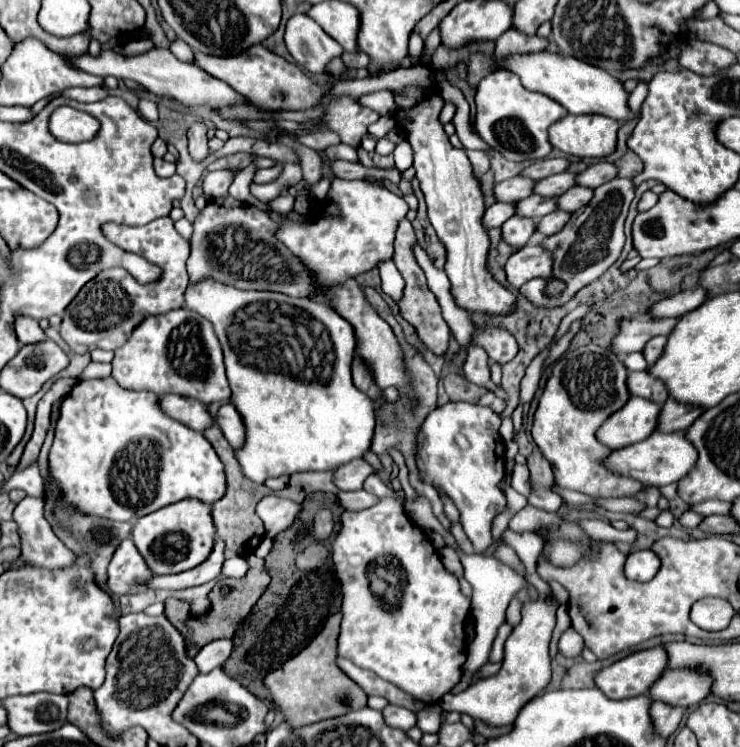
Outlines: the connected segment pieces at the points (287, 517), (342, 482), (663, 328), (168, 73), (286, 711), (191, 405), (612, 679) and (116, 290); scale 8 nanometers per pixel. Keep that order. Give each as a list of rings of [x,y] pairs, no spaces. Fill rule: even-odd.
[[[267,495],[265,499],[261,499],[257,503],[257,515],[265,523],[265,535],[273,539],[277,533],[287,529],[297,517],[299,509],[301,509],[299,503],[293,503],[277,495]]]
[[[353,459],[337,469],[335,483],[341,491],[357,491],[363,487],[363,481],[373,473],[375,473],[375,469],[367,461]]]
[[[651,317],[647,321],[621,321],[621,331],[613,339],[613,353],[641,353],[645,343],[657,335],[669,335],[675,325],[677,317]]]
[[[103,49],[97,57],[83,53],[83,55],[67,55],[67,61],[79,69],[79,71],[87,71],[91,75],[99,75],[99,77],[107,77],[113,75],[117,79],[131,79],[135,83],[139,83],[141,87],[149,89],[151,93],[159,95],[159,97],[175,97],[179,103],[183,105],[197,105],[197,103],[211,103],[215,107],[229,107],[229,105],[237,105],[243,103],[245,97],[237,95],[237,91],[233,91],[227,83],[221,83],[219,79],[213,79],[211,75],[205,75],[205,71],[197,69],[193,63],[185,63],[179,61],[169,49],[151,49],[147,53],[141,55],[119,55],[113,53],[109,49]]]
[[[341,613],[331,615],[309,647],[305,647],[299,655],[295,655],[265,677],[265,687],[271,691],[275,705],[283,711],[285,721],[293,723],[295,727],[341,717],[367,705],[367,693],[337,667],[339,623]]]
[[[165,395],[159,401],[161,409],[171,415],[173,419],[181,421],[183,425],[195,429],[195,431],[205,431],[215,423],[215,417],[209,413],[209,407],[197,399],[191,397],[181,397],[181,395]]]
[[[663,647],[637,651],[605,669],[595,677],[595,683],[611,699],[647,695],[653,683],[667,669],[669,655]]]
[[[159,217],[143,227],[103,223],[101,231],[111,243],[117,243],[123,251],[143,255],[151,263],[157,263],[163,269],[163,277],[157,287],[143,287],[123,267],[111,267],[103,269],[95,279],[91,279],[77,293],[73,303],[69,303],[61,323],[61,337],[75,353],[87,353],[97,345],[113,345],[107,351],[115,351],[129,339],[133,329],[147,315],[159,315],[183,307],[183,295],[189,285],[189,277],[185,271],[189,243],[175,231],[171,217]]]

